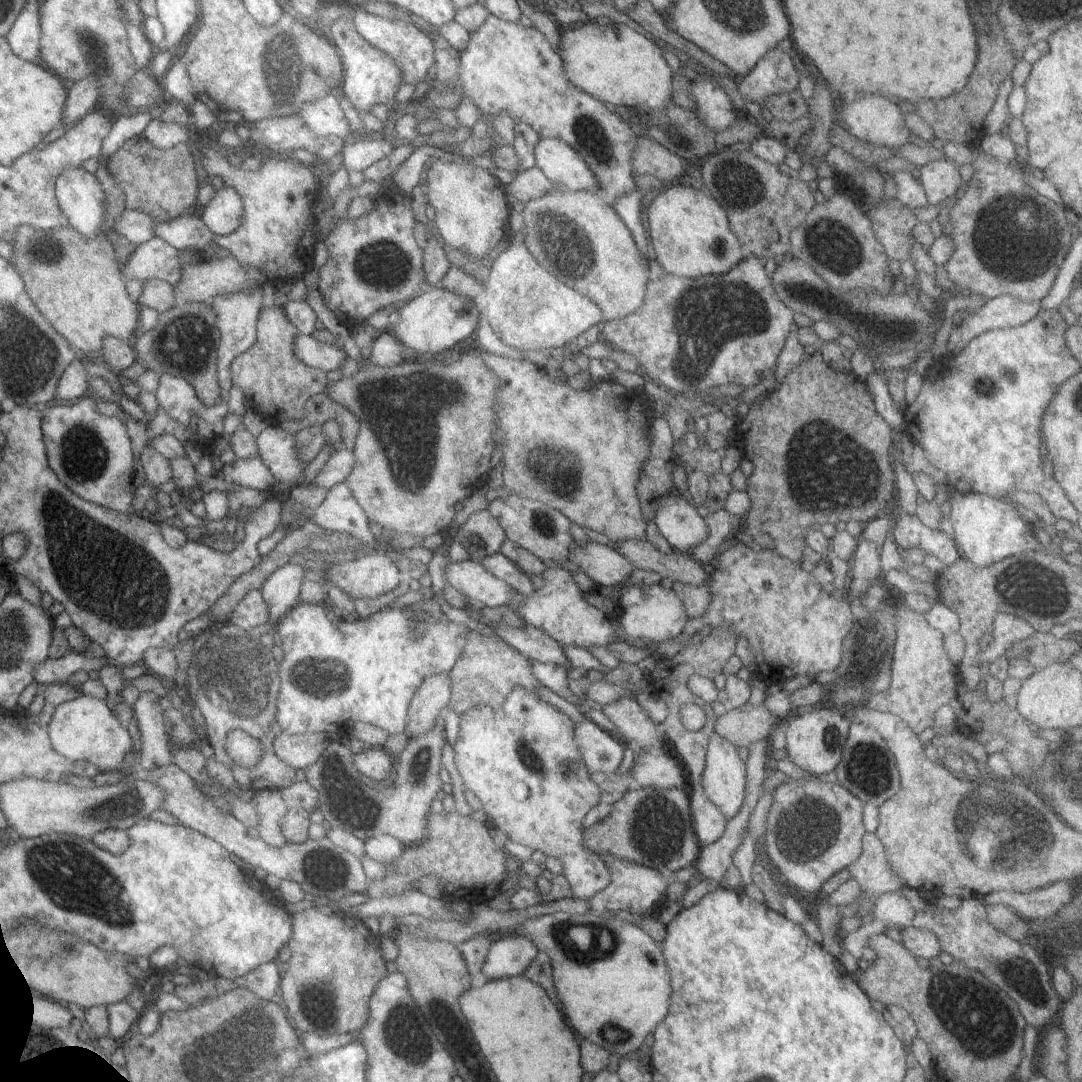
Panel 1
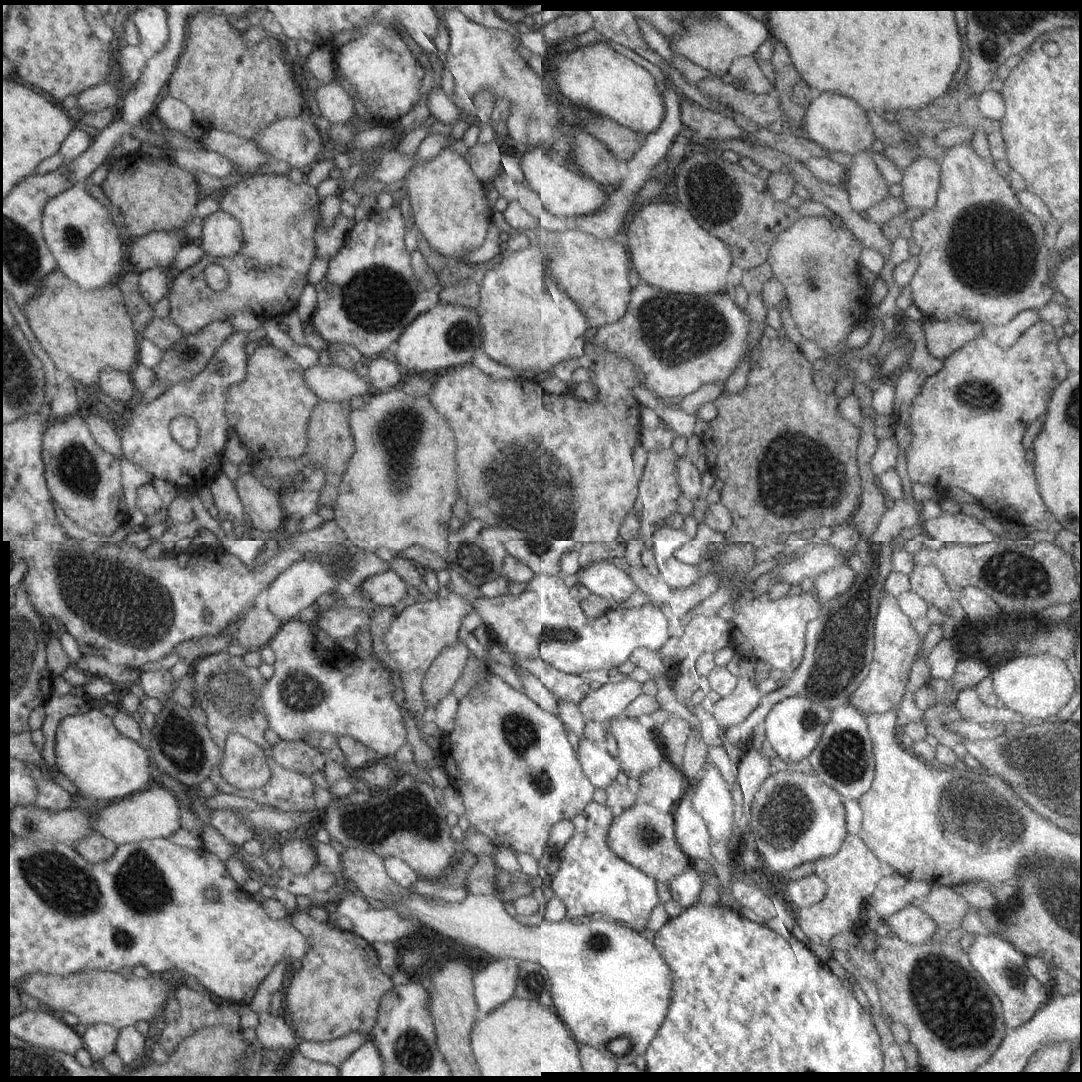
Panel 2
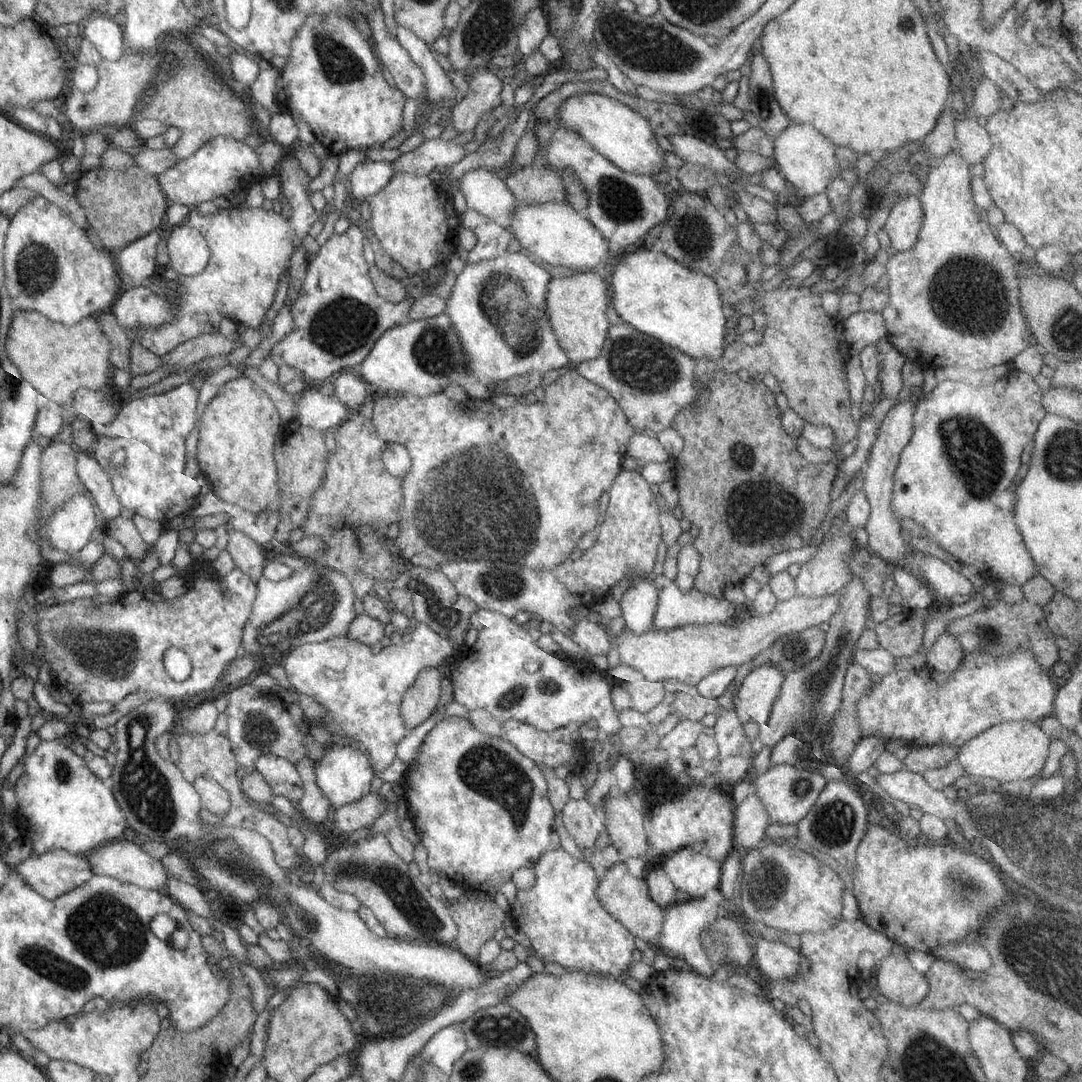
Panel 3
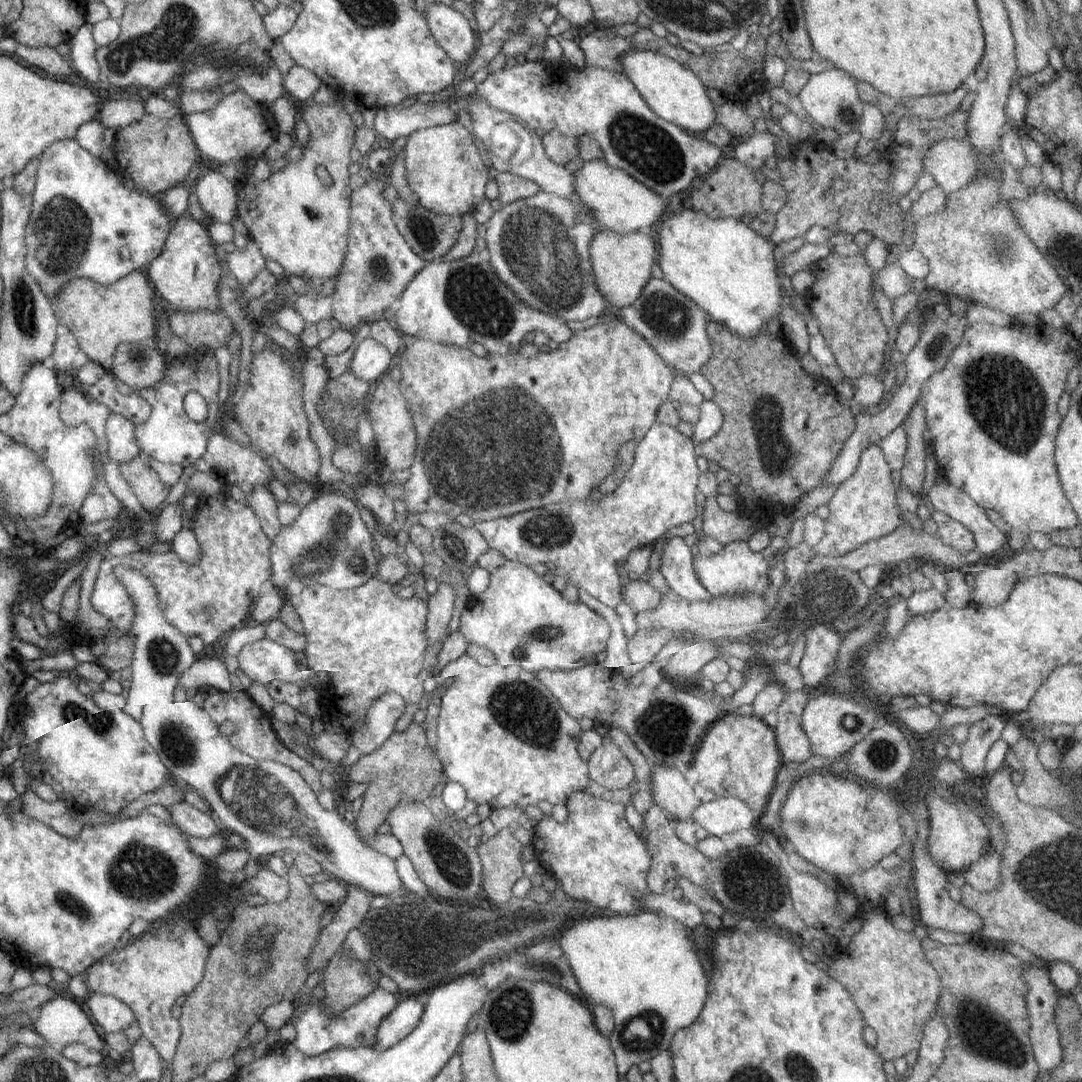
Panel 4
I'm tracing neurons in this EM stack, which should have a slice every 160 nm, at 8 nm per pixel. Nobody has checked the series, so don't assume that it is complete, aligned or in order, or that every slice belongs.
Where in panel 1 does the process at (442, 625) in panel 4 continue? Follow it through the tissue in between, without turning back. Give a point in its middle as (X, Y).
(434, 699)

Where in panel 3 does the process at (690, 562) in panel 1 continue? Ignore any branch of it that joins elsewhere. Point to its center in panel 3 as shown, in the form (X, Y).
(689, 654)

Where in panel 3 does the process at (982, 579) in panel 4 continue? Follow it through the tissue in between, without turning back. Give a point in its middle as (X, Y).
(945, 655)

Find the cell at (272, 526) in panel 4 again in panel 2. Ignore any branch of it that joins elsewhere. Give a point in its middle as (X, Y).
(263, 507)

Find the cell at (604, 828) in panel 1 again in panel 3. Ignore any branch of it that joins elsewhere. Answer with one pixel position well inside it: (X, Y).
(626, 898)

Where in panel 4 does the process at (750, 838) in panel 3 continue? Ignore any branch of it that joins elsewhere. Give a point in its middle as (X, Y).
(795, 747)

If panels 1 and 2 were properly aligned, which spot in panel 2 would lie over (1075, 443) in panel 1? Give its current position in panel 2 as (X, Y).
(1055, 452)

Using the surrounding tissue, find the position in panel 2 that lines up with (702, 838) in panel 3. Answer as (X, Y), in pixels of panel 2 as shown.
(720, 785)

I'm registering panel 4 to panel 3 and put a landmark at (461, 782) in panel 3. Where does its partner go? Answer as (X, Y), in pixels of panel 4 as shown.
(497, 721)

